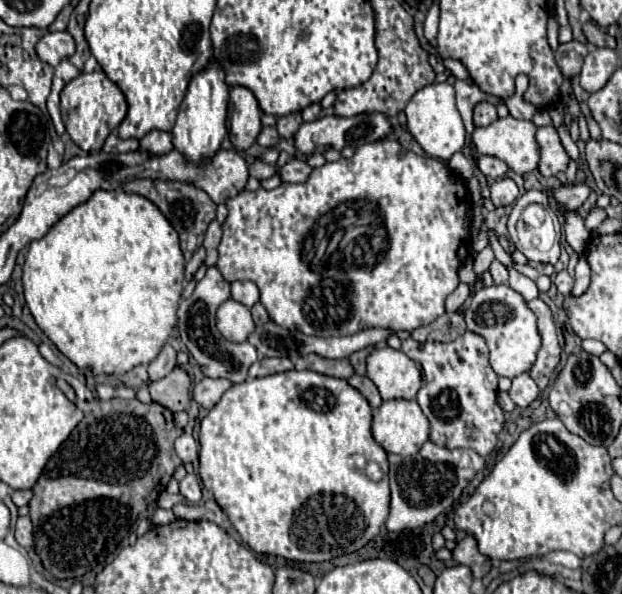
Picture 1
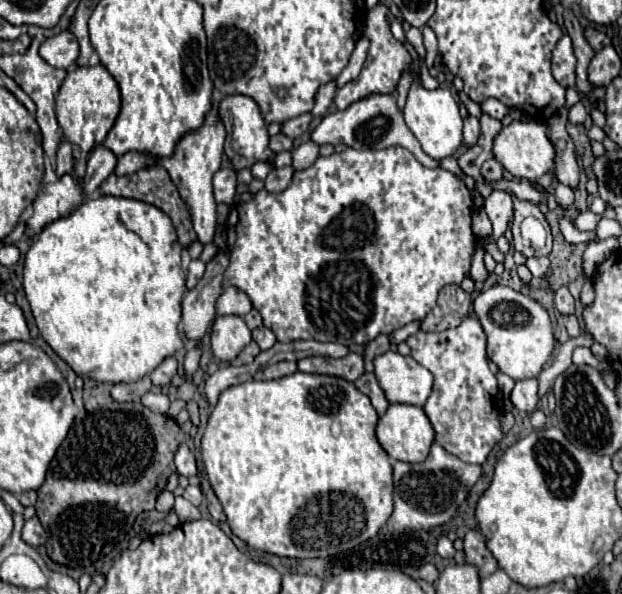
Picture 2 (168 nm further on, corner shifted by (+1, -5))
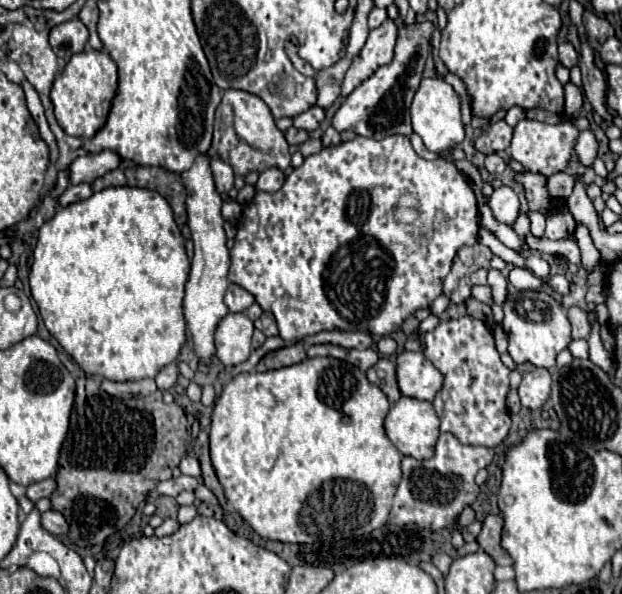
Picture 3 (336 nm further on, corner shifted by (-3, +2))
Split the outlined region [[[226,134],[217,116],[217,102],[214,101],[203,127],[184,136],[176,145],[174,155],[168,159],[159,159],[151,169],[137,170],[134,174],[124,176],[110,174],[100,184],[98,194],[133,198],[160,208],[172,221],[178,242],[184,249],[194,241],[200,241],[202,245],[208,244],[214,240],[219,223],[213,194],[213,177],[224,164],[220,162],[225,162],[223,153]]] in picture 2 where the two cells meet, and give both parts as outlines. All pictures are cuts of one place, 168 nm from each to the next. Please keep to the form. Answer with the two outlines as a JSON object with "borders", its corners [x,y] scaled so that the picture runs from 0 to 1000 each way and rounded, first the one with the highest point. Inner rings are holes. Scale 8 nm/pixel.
{"borders":[[[[344,170],[339,189],[333,192],[333,200],[320,221],[309,221],[307,226],[296,229],[283,244],[280,261],[270,268],[256,268],[252,276],[268,285],[277,306],[283,311],[289,333],[304,364],[307,364],[310,391],[317,394],[317,406],[325,412],[334,411],[344,404],[344,392],[352,375],[349,362],[349,342],[342,327],[342,298],[350,285],[355,285],[362,273],[360,237],[363,222],[352,195],[349,195],[349,172]]],[[[251,274],[243,285],[220,286],[215,293],[209,295],[188,296],[185,291],[177,293],[161,310],[158,327],[214,333],[236,343],[244,343],[272,364],[278,384],[283,387],[286,407],[289,407],[296,419],[302,418],[309,407],[317,406],[317,394],[310,391],[307,364],[304,364],[302,352],[299,352],[296,340],[293,340],[289,325],[286,325],[273,295],[270,295],[268,285],[264,285],[260,278]]]]}

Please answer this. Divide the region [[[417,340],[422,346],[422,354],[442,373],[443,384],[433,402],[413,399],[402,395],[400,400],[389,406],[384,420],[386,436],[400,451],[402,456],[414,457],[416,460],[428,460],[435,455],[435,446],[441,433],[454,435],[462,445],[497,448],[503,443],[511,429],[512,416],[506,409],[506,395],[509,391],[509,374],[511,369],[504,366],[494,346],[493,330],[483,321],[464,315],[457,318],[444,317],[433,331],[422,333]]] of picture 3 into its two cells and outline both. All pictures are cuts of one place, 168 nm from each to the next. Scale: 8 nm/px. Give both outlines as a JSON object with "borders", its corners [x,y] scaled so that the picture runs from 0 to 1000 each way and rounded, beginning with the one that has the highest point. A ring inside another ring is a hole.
{"borders":[[[[746,530],[735,535],[714,534],[696,557],[678,561],[670,572],[678,582],[678,596],[711,628],[712,646],[696,673],[696,684],[707,707],[706,726],[730,732],[743,749],[799,754],[809,746],[822,722],[823,700],[814,689],[814,665],[818,658],[822,621],[810,616],[794,582],[793,556],[777,540]]],[[[646,665],[643,673],[625,684],[617,707],[621,734],[643,759],[646,768],[666,769],[669,774],[688,774],[699,766],[699,751],[706,732],[707,707],[696,677],[664,672]]]]}

